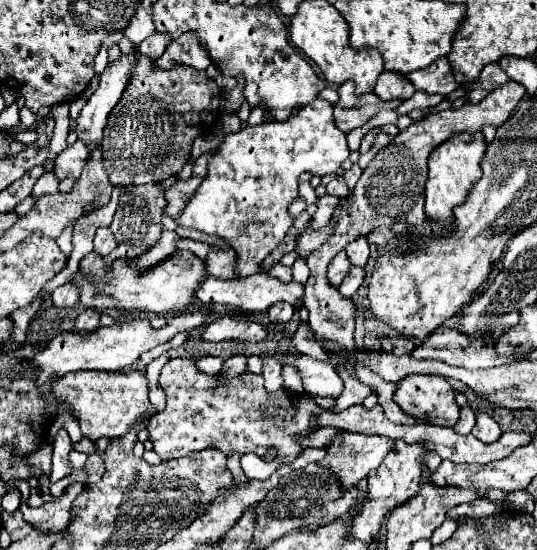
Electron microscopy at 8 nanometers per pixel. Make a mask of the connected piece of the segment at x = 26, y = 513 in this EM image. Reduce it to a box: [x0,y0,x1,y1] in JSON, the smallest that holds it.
[19,483,83,531]

